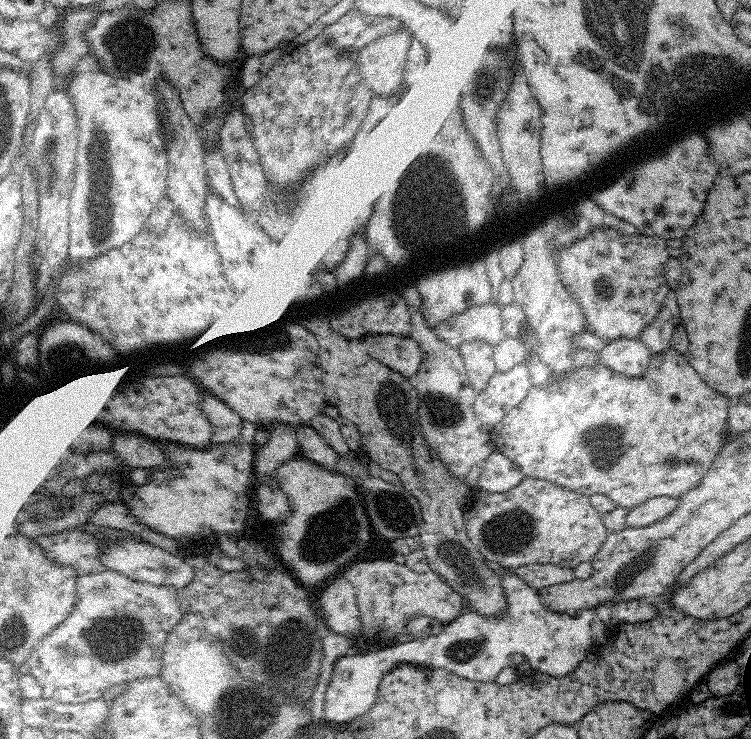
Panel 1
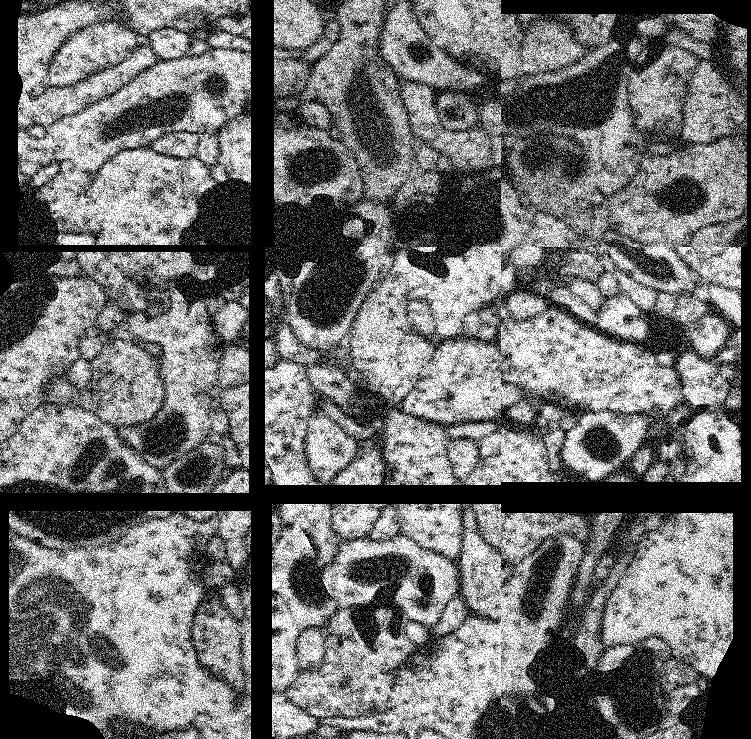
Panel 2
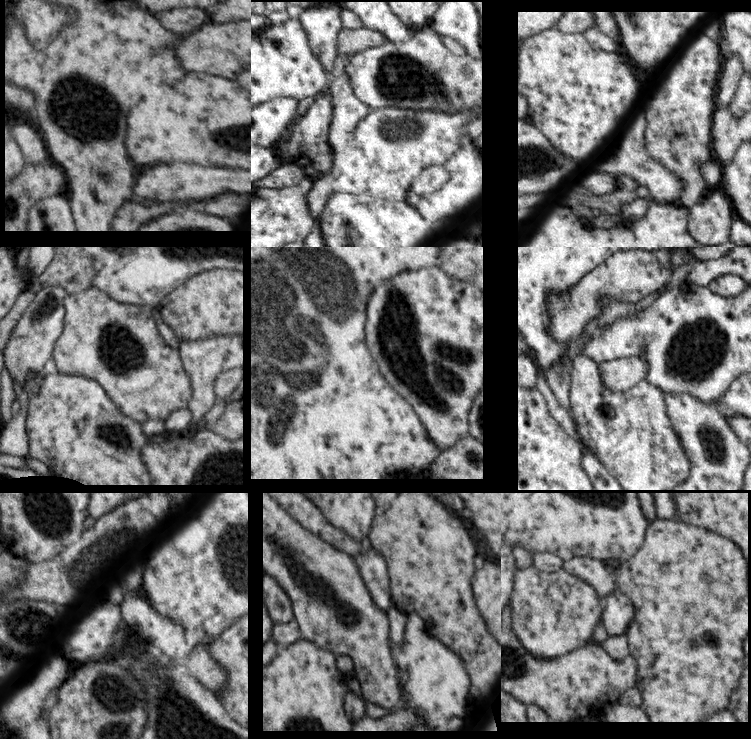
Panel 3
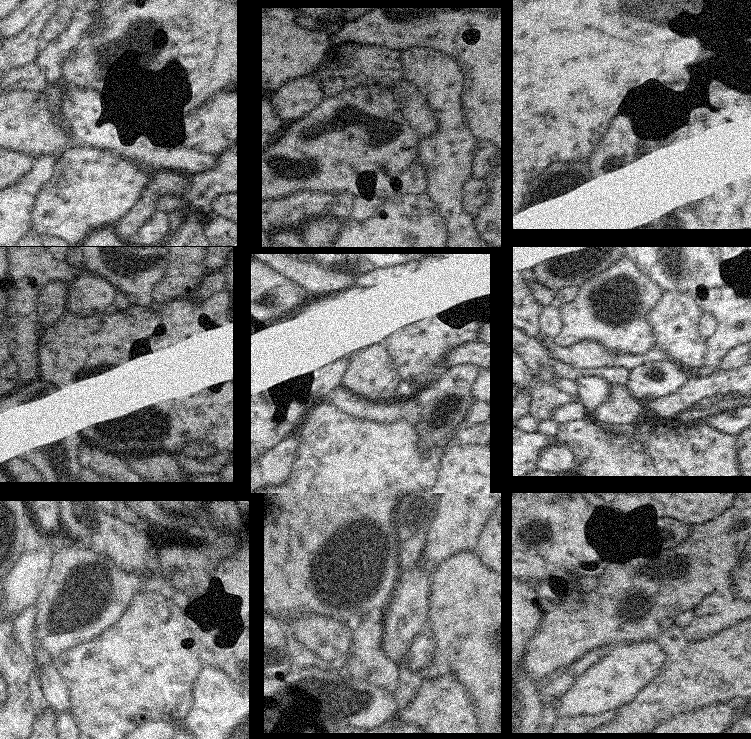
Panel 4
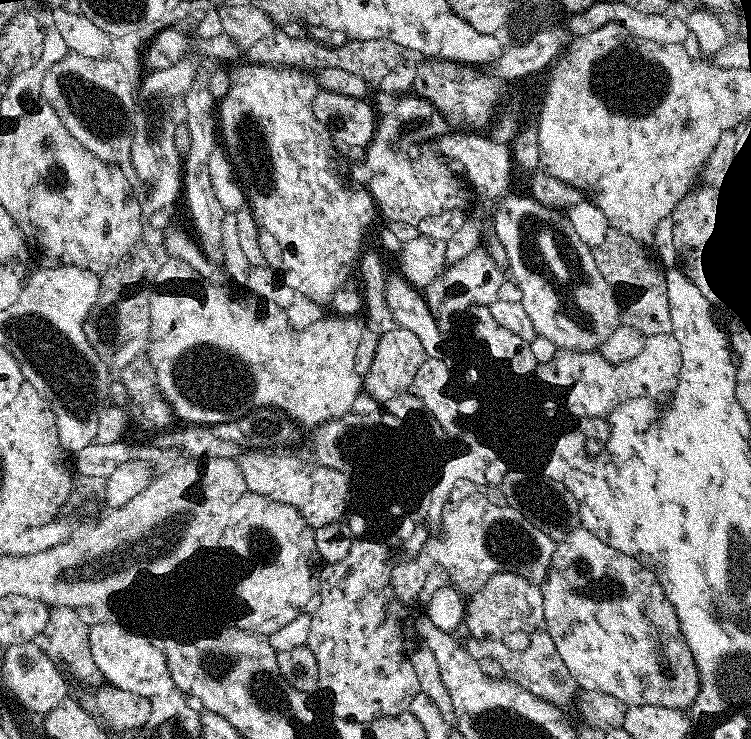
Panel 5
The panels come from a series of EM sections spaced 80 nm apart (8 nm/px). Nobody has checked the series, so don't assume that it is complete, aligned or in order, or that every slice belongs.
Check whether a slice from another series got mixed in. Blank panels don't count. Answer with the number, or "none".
none

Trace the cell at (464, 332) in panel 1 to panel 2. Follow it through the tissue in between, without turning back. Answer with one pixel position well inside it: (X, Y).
(237, 365)

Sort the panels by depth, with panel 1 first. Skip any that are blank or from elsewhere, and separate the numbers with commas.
1, 3, 2, 5, 4

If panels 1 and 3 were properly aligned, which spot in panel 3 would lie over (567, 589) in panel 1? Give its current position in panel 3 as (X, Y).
(368, 677)

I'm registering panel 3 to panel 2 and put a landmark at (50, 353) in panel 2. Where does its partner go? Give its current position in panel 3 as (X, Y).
(556, 524)

